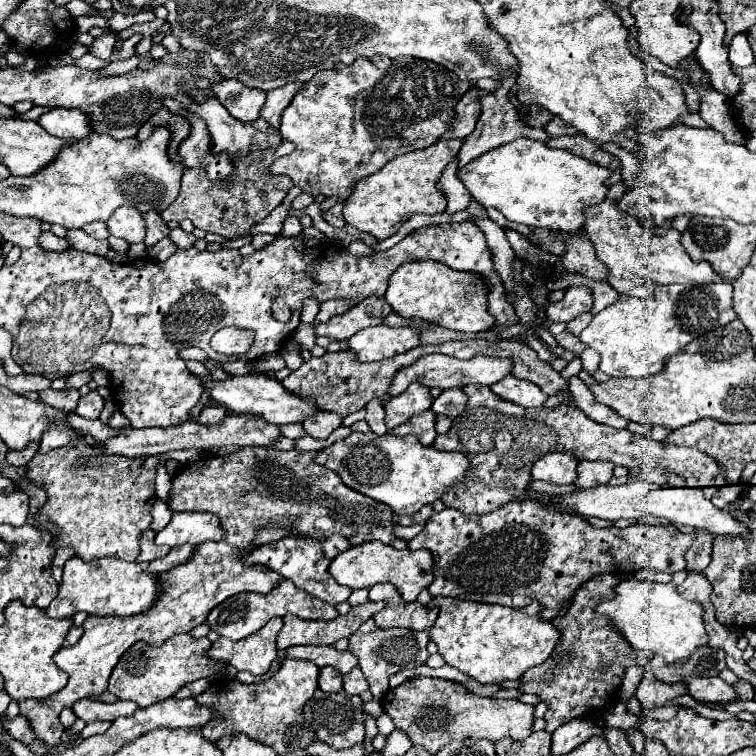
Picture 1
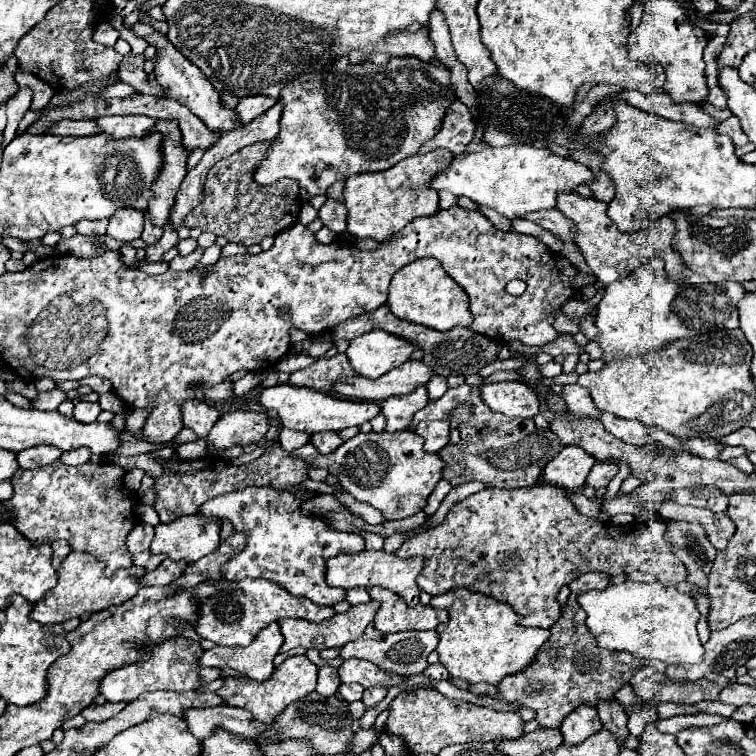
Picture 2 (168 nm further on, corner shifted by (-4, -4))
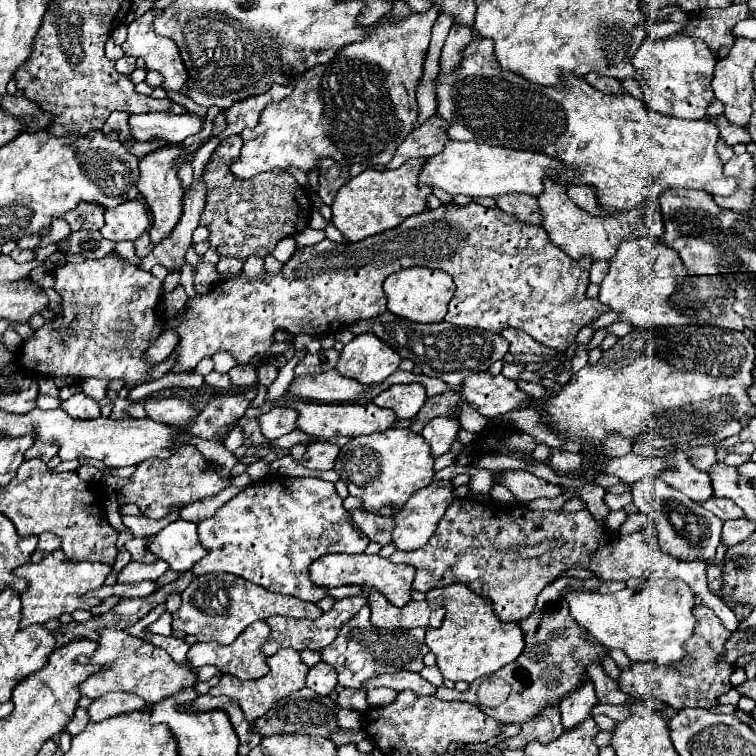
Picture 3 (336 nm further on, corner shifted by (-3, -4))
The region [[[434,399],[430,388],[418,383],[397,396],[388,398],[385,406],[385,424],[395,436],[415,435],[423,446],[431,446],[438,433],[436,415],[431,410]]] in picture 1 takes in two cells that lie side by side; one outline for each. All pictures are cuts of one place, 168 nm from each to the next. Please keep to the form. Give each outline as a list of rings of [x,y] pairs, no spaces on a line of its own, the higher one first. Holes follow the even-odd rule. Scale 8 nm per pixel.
[[[418,383],[410,384],[405,392],[389,397],[387,403],[384,403],[387,428],[391,431],[392,428],[401,426],[413,416],[431,409],[433,402],[428,386]]]
[[[431,409],[413,416],[411,420],[392,428],[395,436],[415,435],[423,446],[431,446],[438,433],[435,428],[436,415]]]

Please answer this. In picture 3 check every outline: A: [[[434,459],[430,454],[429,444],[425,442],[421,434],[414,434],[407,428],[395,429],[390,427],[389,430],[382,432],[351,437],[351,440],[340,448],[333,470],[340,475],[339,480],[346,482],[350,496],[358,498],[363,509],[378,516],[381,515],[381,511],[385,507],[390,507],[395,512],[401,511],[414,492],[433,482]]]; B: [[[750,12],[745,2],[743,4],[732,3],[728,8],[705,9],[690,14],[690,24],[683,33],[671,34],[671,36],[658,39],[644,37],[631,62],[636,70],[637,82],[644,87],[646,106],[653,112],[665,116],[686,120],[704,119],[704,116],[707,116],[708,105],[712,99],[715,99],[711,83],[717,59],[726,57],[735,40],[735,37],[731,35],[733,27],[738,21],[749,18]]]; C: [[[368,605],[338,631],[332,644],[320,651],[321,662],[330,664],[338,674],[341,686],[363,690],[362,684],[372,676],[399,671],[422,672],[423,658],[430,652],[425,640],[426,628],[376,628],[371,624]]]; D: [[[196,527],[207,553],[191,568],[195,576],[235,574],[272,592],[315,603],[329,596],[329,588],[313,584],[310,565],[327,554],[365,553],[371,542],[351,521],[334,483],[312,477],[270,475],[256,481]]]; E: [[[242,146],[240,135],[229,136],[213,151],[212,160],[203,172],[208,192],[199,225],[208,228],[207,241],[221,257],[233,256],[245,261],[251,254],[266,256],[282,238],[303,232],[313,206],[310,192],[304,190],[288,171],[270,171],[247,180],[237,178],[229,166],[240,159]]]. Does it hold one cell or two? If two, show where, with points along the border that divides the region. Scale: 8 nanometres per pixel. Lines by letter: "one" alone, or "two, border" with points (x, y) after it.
A: one
B: two, border (684, 32), (699, 37), (717, 58)
C: one
D: one
E: one

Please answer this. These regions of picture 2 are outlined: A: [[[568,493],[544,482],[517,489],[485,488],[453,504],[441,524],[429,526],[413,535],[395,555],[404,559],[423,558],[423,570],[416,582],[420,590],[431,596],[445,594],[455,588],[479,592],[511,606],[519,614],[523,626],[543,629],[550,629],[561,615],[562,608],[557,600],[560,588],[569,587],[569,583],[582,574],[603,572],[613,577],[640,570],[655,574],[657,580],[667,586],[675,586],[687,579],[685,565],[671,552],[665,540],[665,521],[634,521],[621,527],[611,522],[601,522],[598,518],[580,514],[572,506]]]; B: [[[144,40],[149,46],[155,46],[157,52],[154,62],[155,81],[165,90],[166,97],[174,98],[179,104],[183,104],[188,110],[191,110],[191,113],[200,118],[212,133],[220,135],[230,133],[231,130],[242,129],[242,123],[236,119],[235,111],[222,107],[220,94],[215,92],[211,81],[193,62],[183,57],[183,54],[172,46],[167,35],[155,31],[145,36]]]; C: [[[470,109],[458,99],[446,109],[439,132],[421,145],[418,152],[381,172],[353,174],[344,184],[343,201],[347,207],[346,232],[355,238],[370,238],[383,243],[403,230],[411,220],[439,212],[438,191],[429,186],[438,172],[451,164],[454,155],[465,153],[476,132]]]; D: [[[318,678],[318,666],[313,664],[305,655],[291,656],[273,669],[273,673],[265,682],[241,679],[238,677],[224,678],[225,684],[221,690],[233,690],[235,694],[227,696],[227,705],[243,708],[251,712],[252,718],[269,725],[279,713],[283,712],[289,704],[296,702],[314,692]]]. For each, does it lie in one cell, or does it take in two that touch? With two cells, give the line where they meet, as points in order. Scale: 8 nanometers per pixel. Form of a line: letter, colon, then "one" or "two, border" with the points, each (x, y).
A: one
B: one
C: two, border (416, 153), (422, 154), (434, 149), (443, 148), (448, 149), (454, 154)
D: one

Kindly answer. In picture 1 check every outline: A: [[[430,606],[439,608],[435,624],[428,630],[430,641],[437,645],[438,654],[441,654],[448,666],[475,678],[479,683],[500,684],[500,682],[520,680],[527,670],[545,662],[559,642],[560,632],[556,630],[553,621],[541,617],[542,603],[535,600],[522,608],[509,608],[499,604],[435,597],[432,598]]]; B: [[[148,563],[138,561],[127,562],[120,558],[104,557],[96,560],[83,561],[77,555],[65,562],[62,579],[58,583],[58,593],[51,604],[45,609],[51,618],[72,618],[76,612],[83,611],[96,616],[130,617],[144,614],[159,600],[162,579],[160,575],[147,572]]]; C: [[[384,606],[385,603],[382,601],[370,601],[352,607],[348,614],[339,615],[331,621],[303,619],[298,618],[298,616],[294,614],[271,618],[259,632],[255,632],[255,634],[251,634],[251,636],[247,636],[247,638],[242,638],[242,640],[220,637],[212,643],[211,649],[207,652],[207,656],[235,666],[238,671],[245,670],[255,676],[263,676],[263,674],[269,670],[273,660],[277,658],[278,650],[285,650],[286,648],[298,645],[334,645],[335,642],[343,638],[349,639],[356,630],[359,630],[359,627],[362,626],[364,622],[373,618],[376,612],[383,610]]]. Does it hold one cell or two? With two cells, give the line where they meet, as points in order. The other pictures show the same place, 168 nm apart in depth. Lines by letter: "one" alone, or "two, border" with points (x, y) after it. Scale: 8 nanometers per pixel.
A: one
B: one
C: two, border (282, 617), (282, 626), (278, 631), (275, 641), (278, 649)

